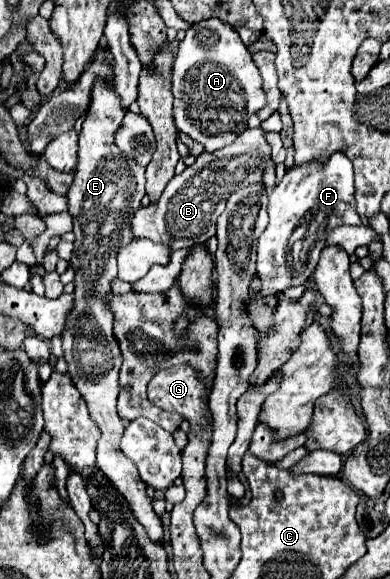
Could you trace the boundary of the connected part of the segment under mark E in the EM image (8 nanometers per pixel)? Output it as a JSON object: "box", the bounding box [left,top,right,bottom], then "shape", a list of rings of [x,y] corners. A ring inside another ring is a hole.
{"box":[63,80,163,542],"shape":[[[95,80],[91,88],[91,102],[85,112],[83,130],[79,134],[79,156],[77,168],[73,172],[73,184],[67,192],[69,214],[73,216],[75,250],[71,256],[71,268],[75,272],[75,302],[71,312],[65,316],[63,328],[63,352],[69,366],[69,376],[81,396],[85,398],[93,422],[101,430],[97,442],[97,466],[103,474],[123,492],[135,518],[143,524],[151,540],[159,542],[163,538],[163,528],[159,516],[153,512],[151,500],[145,494],[145,484],[141,482],[135,464],[121,452],[119,440],[123,436],[123,422],[117,416],[117,374],[121,366],[121,352],[113,336],[113,314],[109,308],[111,282],[117,278],[117,254],[135,236],[131,232],[131,220],[141,198],[145,196],[145,166],[127,158],[113,140],[125,110],[121,108],[121,98],[109,80]]]}

